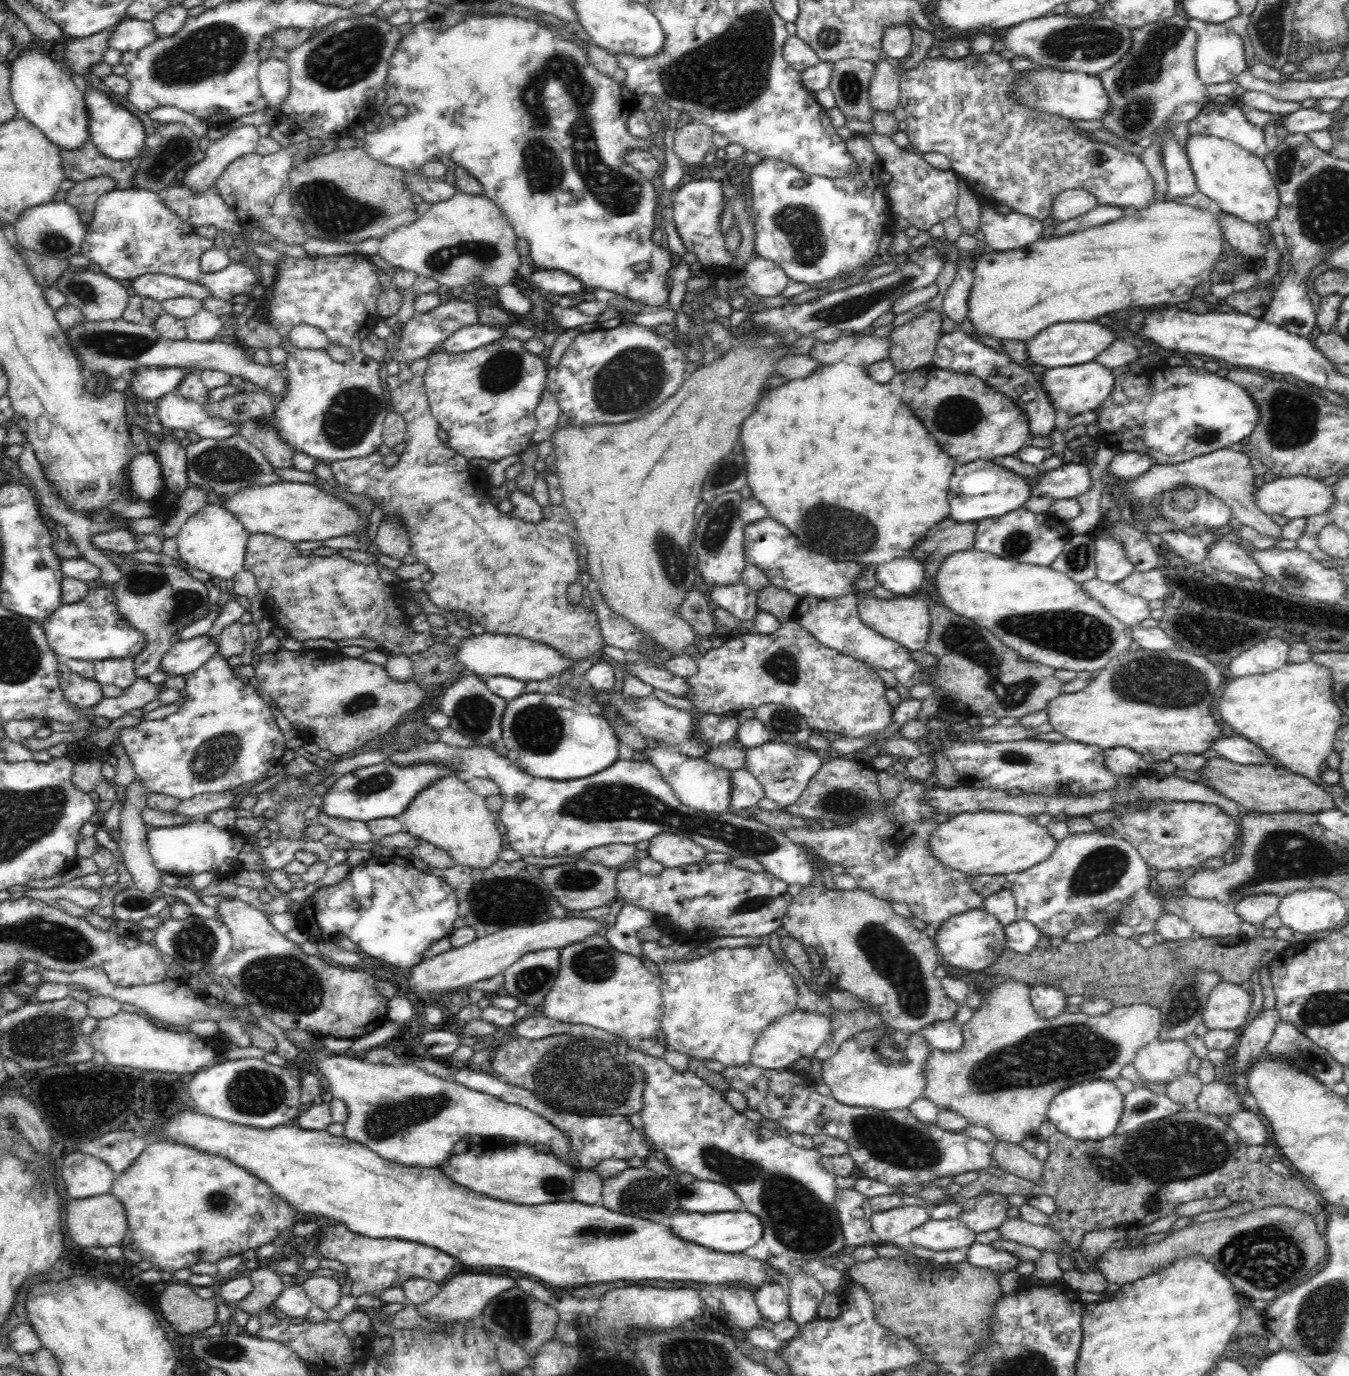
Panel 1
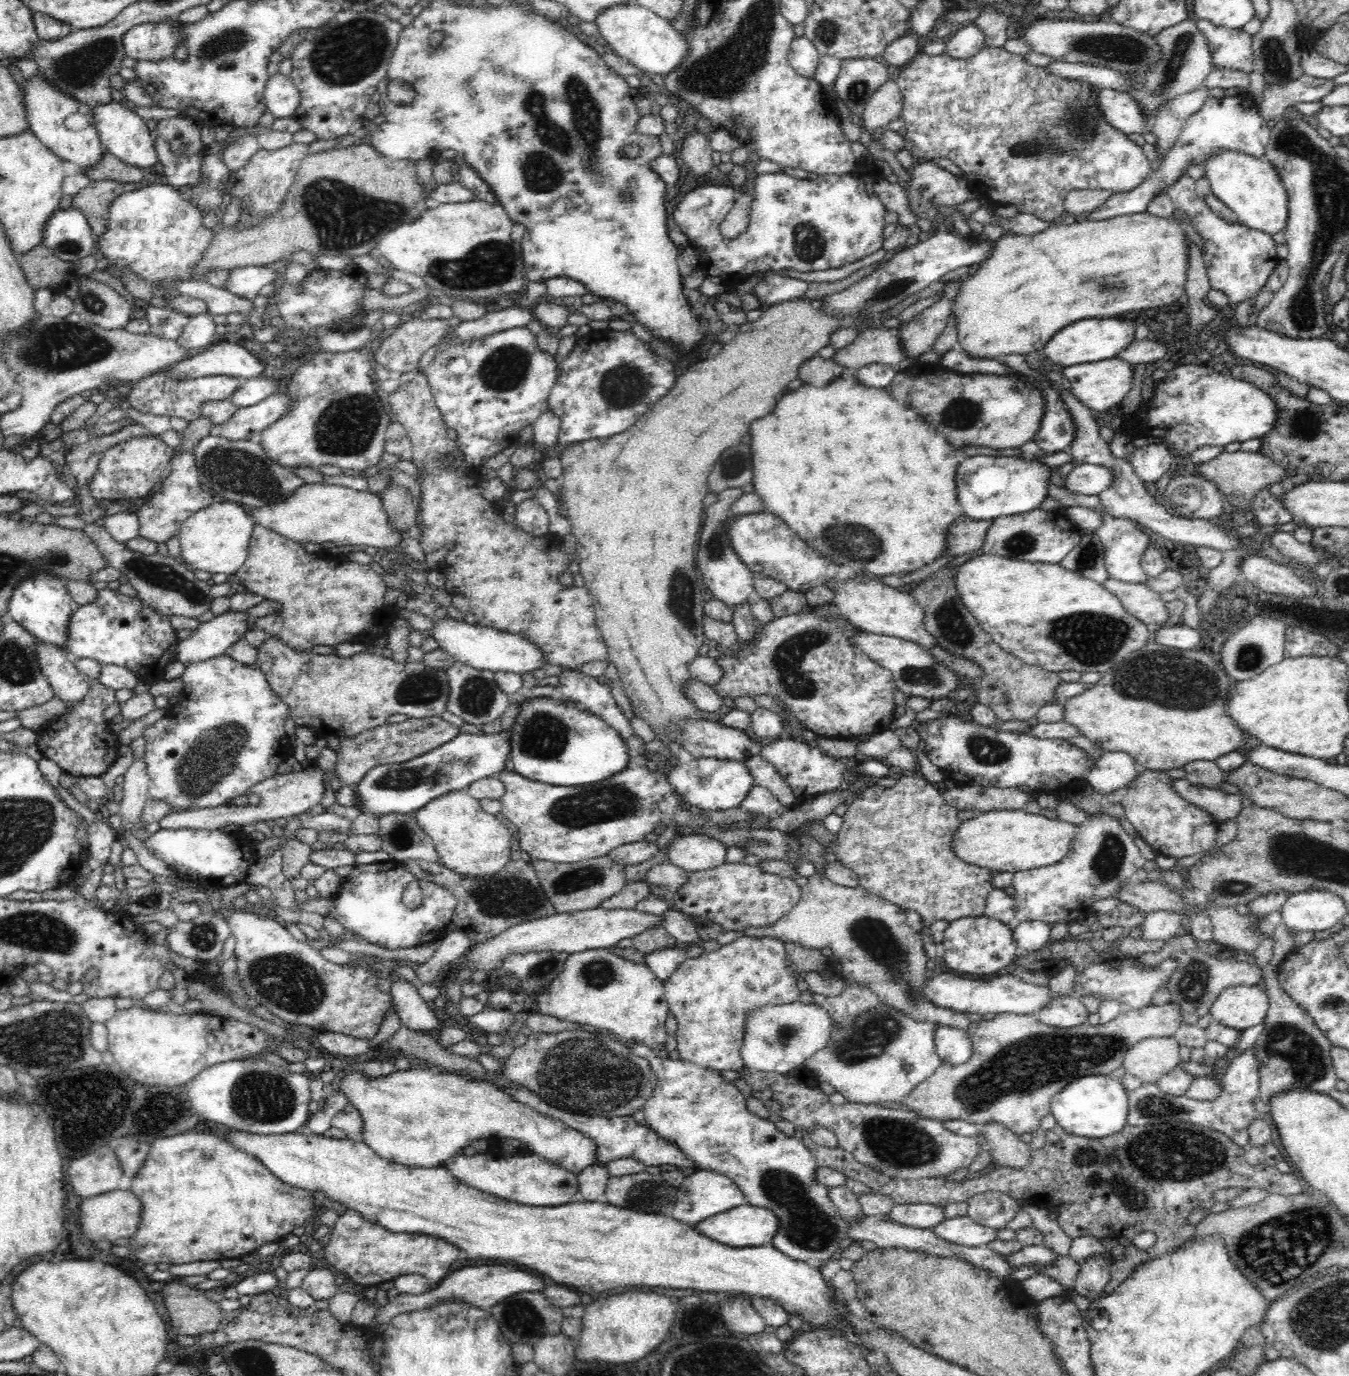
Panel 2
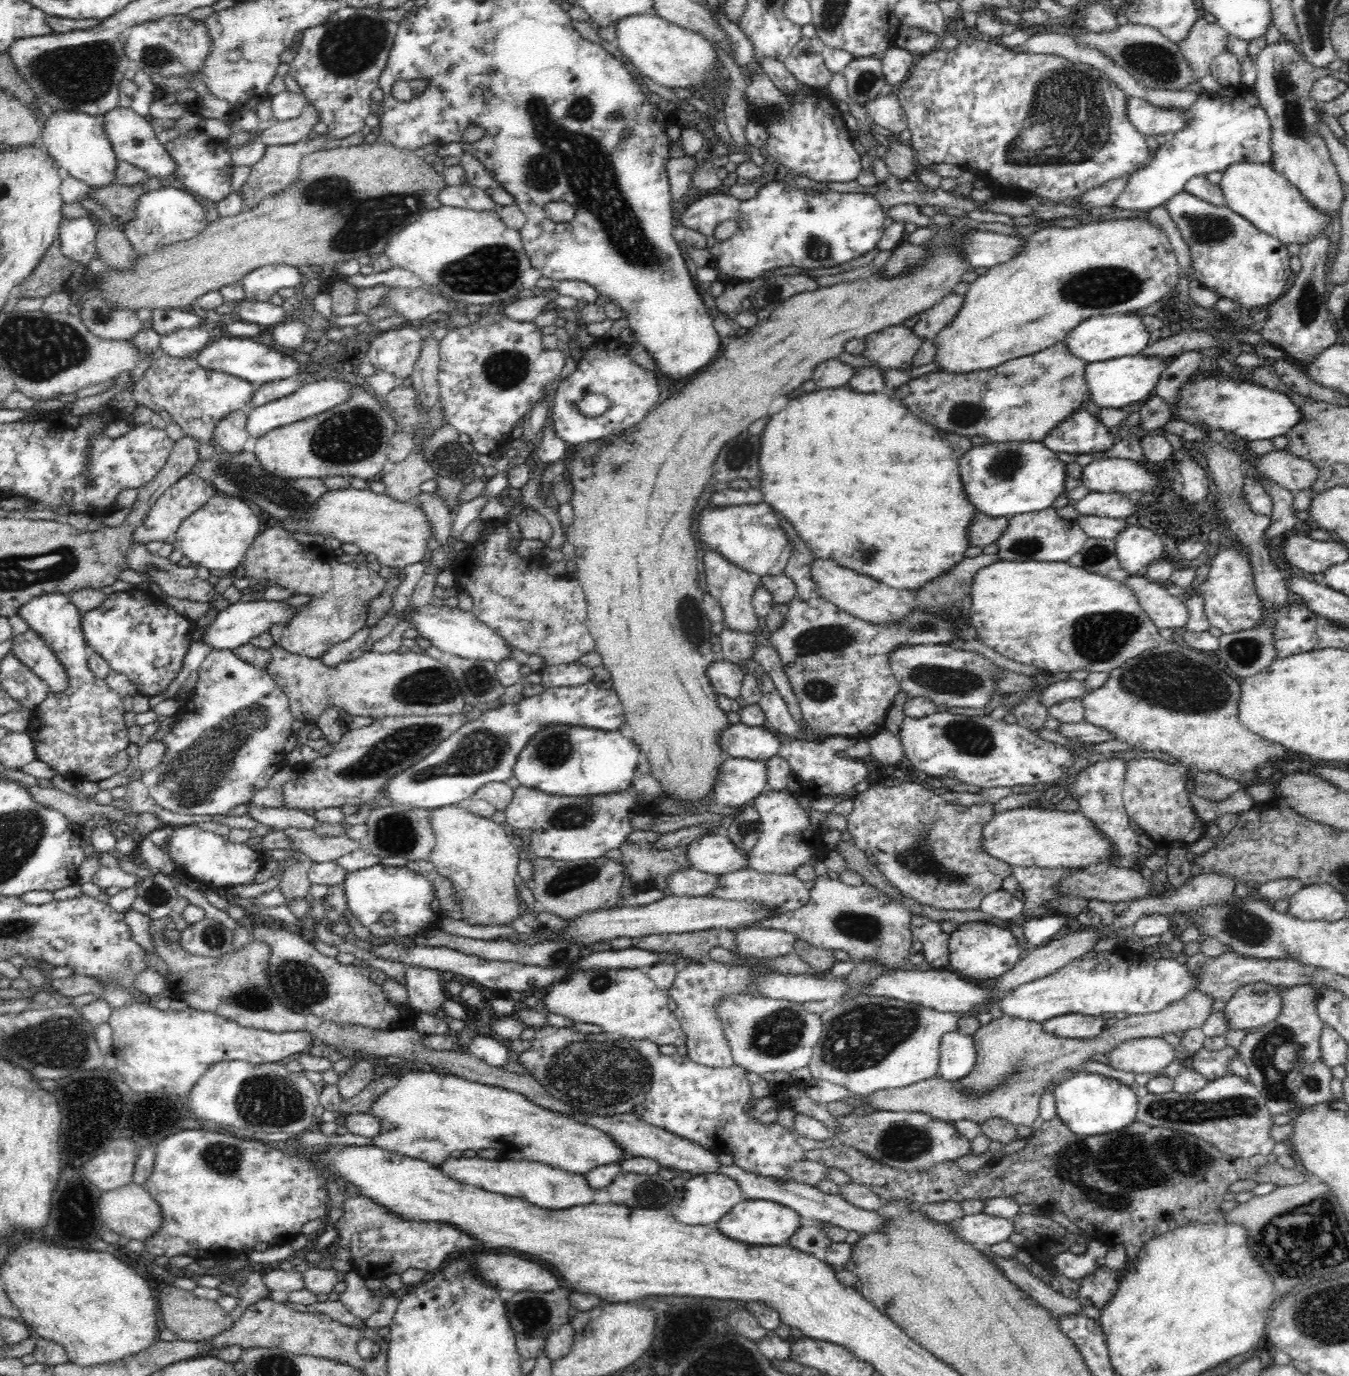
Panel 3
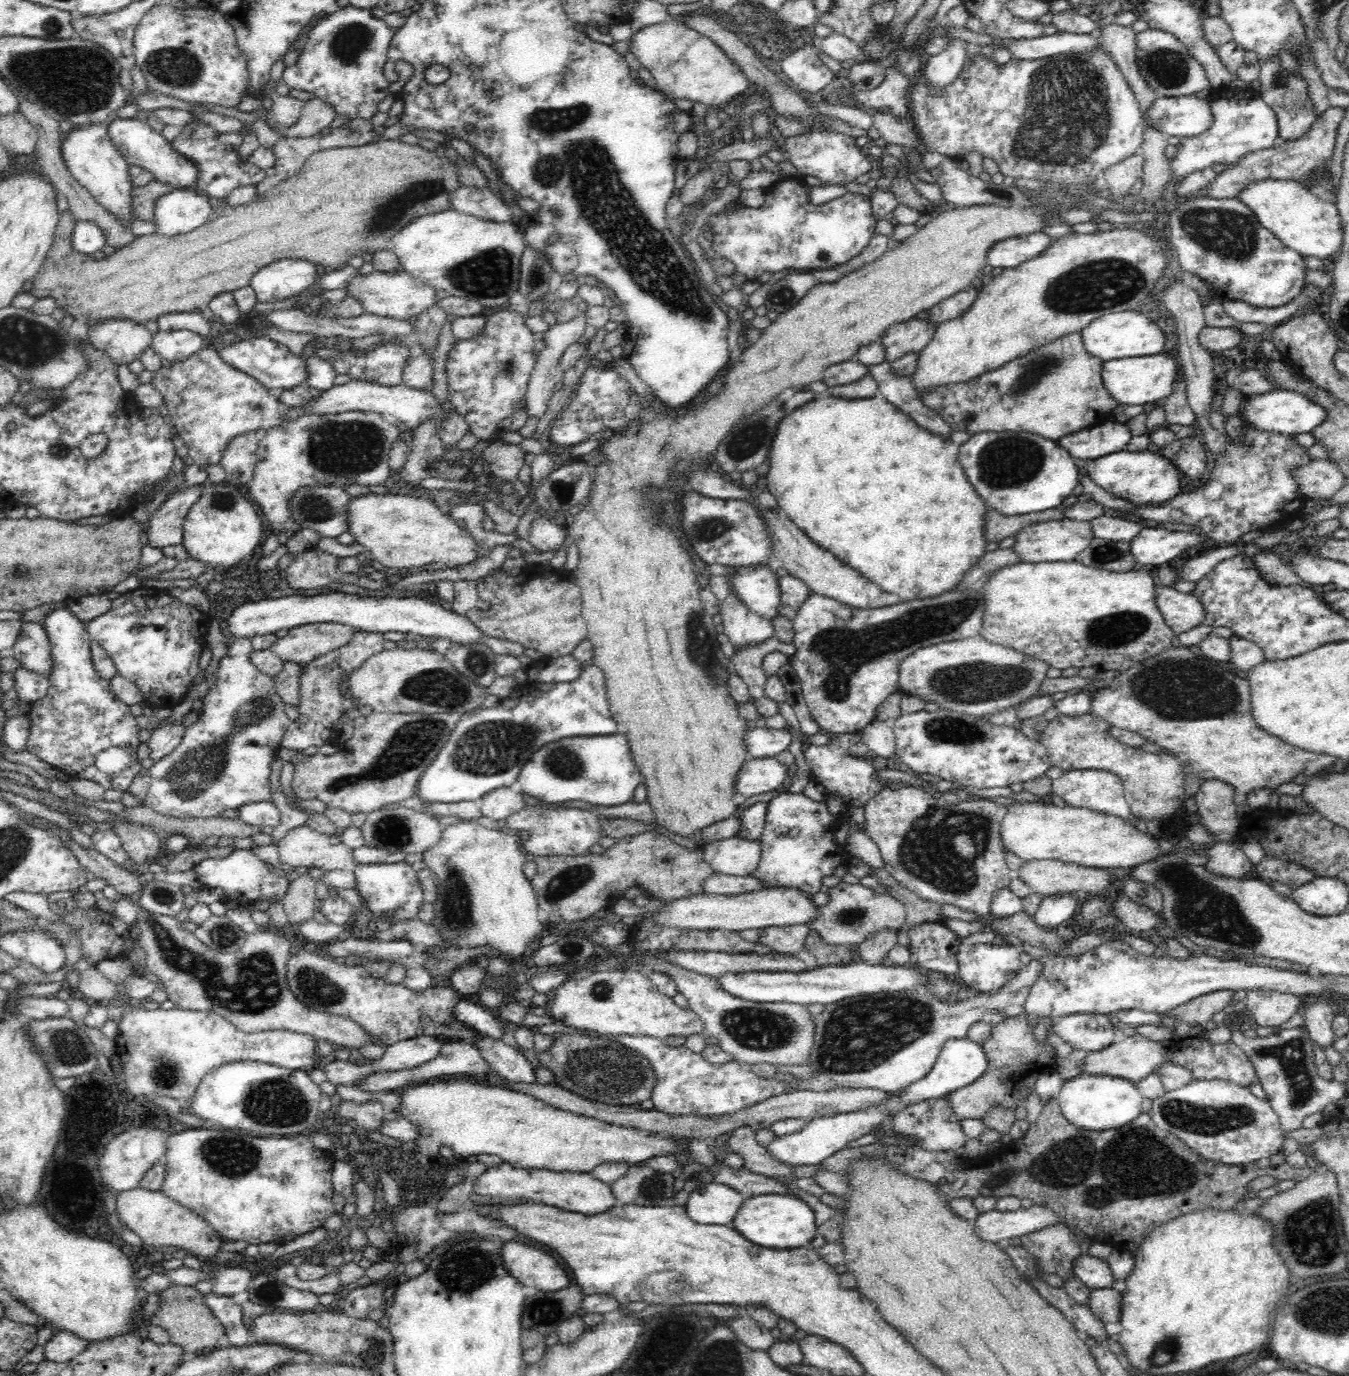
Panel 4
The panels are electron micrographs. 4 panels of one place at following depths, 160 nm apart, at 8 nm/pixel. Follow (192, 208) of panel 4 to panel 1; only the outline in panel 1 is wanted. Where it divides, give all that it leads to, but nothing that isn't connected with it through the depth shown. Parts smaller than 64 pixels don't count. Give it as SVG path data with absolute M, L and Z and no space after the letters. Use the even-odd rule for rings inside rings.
M116 188L100 196L95 202L92 220L85 230L85 242L80 253L94 264L98 264L106 276L123 283L152 273L196 281L203 272L199 265L201 254L217 246L216 240L207 240L199 236L192 223L185 222L176 211L170 209L166 205L163 192L142 188Z

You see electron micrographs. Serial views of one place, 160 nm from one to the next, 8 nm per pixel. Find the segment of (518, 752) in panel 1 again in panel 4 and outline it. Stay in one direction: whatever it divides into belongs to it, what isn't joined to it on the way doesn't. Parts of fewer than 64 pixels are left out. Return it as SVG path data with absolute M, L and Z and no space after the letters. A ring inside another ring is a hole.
M617 732L594 738L565 738L542 746L522 767L516 786L544 803L582 800L596 806L614 806L631 801L641 782L626 735Z

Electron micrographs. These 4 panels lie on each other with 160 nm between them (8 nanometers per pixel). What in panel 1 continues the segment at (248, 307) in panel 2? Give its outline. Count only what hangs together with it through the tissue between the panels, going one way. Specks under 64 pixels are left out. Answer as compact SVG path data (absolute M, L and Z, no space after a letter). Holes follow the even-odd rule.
M145 274L127 282L131 294L141 298L152 298L164 302L169 298L188 296L202 301L211 297L205 286L200 286L196 281L168 276L167 274Z

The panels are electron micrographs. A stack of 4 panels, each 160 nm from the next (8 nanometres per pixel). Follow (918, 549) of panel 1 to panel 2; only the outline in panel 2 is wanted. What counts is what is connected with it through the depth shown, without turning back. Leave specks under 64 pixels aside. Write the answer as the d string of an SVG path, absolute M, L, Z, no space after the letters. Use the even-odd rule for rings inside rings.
M958 517L948 525L946 539L946 556L962 556L980 550L986 538L990 520L972 520L968 517Z

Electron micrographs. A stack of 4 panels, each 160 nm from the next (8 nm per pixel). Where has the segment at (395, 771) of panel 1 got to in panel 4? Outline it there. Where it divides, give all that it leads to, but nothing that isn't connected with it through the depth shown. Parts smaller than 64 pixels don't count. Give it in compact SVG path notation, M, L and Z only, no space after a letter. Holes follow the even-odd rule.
M594 664L586 666L582 674L572 682L546 684L522 678L517 687L499 701L498 706L482 709L479 707L461 716L446 744L421 774L416 793L422 802L479 802L491 790L516 786L522 767L542 746L570 736L592 737L616 733L617 723L610 711L606 689L603 688L603 672L599 666Z

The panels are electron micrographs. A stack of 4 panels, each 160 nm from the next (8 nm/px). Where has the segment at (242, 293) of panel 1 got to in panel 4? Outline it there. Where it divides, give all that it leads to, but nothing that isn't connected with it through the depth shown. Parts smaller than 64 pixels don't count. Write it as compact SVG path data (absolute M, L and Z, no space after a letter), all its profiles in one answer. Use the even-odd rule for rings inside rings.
M288 258L271 262L249 280L257 302L278 302L312 288L317 282L316 264Z

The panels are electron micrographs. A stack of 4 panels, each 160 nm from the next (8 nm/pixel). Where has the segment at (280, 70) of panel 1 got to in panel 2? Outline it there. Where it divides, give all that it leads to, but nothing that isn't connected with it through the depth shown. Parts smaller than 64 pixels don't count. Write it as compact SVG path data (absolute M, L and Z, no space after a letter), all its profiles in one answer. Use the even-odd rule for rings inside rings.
M278 72L268 77L265 88L266 109L275 118L293 117L302 98L291 77Z

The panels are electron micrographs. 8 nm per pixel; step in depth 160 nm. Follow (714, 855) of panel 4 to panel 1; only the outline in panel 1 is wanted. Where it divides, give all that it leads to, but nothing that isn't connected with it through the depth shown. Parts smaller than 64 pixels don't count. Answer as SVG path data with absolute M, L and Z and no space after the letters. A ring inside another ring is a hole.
M660 833L649 840L645 855L665 868L678 868L704 863L706 848L693 839L672 833Z

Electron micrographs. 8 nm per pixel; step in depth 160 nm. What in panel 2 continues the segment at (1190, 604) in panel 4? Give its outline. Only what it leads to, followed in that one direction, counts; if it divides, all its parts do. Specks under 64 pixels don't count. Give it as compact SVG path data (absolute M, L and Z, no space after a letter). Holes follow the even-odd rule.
M1108 579L1101 584L1121 600L1122 607L1126 608L1130 615L1140 619L1142 623L1146 625L1154 623L1160 626L1178 624L1178 622L1172 622L1161 594L1153 588L1146 587L1142 583L1119 582L1113 579Z

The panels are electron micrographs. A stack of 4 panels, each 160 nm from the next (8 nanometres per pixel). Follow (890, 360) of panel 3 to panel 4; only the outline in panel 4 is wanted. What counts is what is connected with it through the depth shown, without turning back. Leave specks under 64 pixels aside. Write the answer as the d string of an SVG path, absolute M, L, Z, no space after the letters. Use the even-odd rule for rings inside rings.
M912 318L890 326L880 342L885 348L885 361L894 362L905 354L921 351L933 337L937 325L930 319Z

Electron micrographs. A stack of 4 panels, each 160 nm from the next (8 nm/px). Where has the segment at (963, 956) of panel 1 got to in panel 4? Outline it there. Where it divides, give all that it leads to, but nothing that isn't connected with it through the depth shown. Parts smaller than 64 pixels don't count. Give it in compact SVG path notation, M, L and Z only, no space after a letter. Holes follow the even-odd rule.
M988 930L964 937L957 952L957 961L957 980L964 981L978 993L992 993L1005 988L1017 976L1022 966L1016 947L1008 943L1002 935L994 935Z

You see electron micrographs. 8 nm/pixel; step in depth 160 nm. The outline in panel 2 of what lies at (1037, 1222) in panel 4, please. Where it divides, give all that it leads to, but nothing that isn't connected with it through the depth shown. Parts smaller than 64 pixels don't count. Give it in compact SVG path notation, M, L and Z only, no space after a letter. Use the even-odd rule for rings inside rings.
M960 1216L960 1218L945 1218L939 1225L931 1231L948 1242L961 1244L962 1246L984 1247L991 1240L997 1237L1000 1228L990 1228L982 1226L970 1216Z

